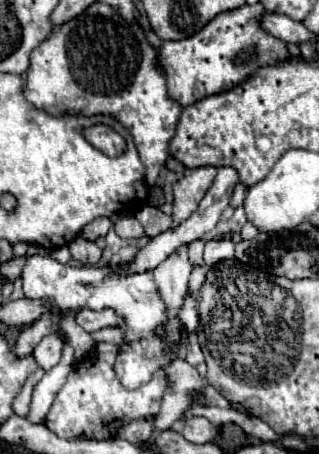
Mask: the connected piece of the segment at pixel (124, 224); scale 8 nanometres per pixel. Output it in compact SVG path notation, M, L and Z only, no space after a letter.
M124 214L124 216L114 224L114 230L116 230L116 234L118 234L120 238L124 238L124 240L134 240L134 238L146 236L142 224L140 224L134 216L130 216L130 214Z

